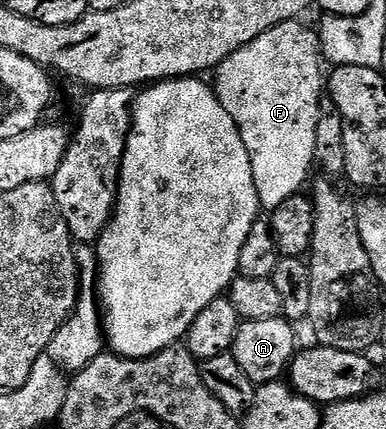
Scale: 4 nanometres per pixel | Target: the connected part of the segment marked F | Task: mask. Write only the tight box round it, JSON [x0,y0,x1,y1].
[214,20,326,211]

